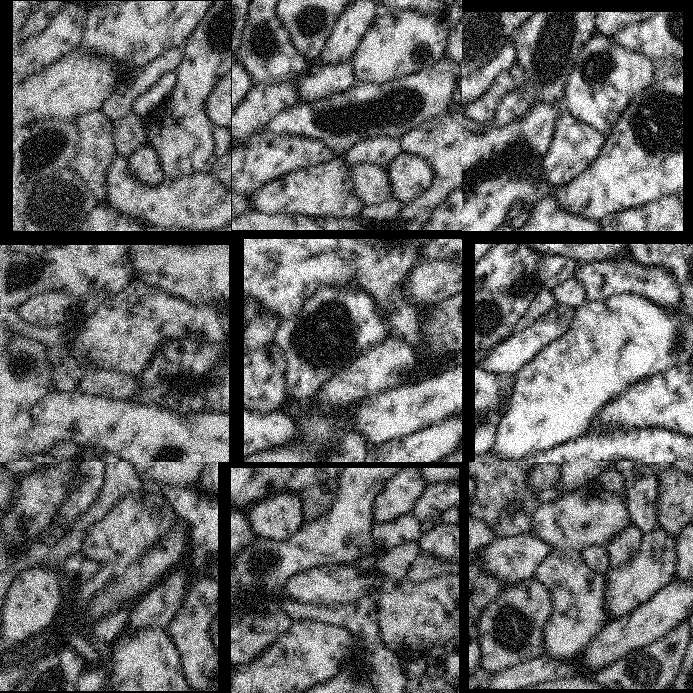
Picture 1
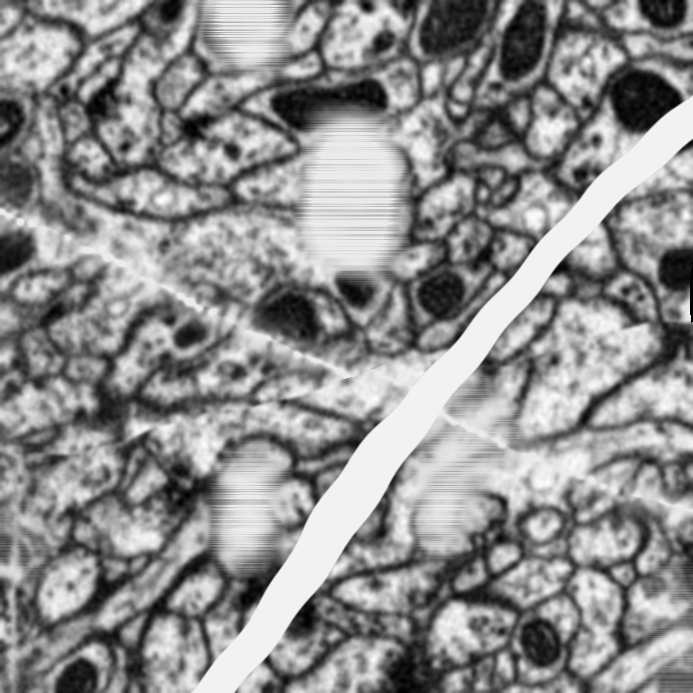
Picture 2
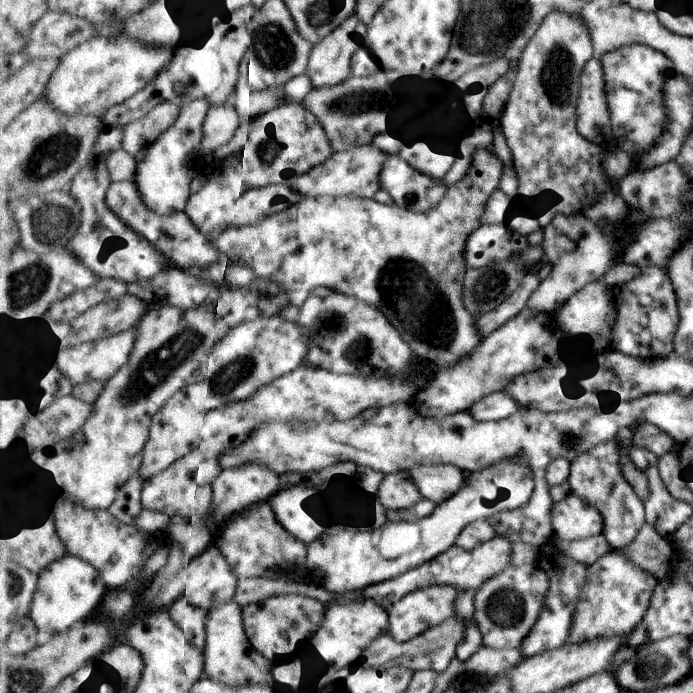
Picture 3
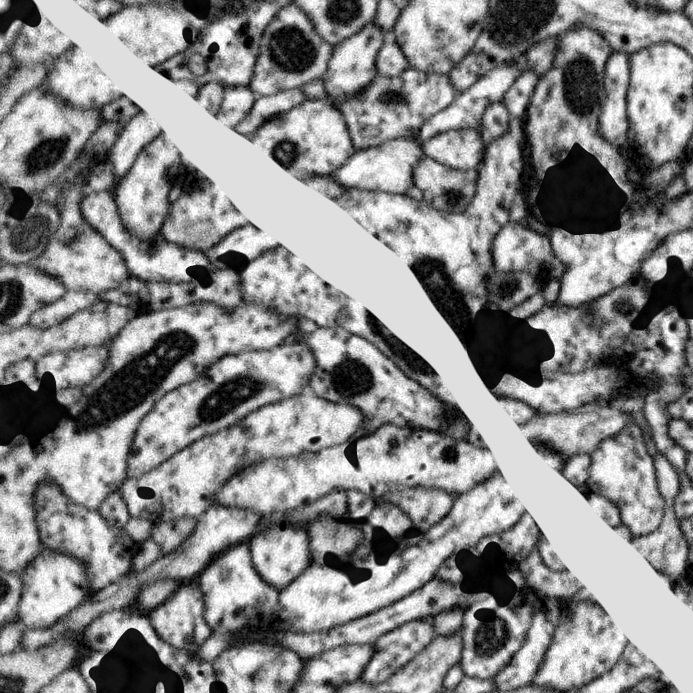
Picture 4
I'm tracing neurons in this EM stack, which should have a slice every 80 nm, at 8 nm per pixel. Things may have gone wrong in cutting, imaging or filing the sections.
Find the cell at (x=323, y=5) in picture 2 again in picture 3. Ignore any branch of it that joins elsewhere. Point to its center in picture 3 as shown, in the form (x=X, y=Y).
(x=331, y=62)

